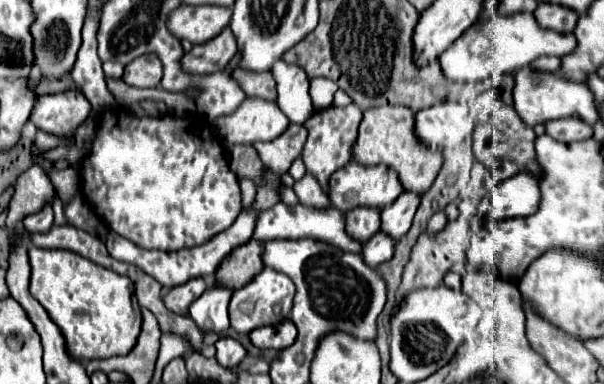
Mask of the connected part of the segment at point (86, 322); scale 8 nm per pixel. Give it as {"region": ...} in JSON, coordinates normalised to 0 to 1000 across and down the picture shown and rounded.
{"region":[[[50,638],[46,669],[53,690],[50,763],[103,857],[126,935],[209,924],[225,898],[235,815],[215,721],[195,716],[109,648],[66,648]]]}

